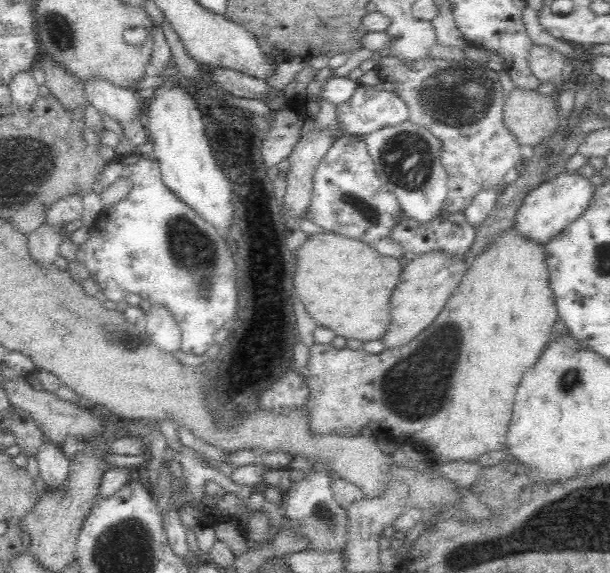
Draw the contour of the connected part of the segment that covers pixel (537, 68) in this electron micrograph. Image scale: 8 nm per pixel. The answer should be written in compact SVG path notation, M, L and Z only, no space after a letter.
M533 43L529 53L529 64L532 72L540 78L541 84L554 84L555 96L565 86L562 80L563 67L566 65L564 56L556 48Z

